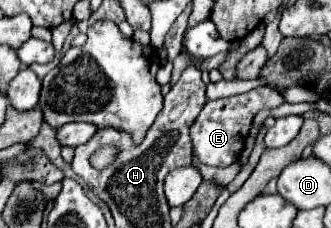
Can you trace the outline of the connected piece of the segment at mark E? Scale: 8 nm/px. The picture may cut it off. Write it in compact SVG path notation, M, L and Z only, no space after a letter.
M268 86L250 90L250 92L240 94L240 96L208 100L206 106L202 108L200 116L196 118L196 122L190 128L194 154L198 156L200 162L204 162L208 166L230 166L230 164L234 164L238 160L242 148L244 148L244 140L250 132L254 114L262 108L278 108L280 104L284 104L282 96Z

